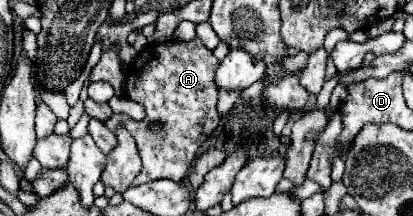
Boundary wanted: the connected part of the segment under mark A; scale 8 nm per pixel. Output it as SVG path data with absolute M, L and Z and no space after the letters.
M200 38L190 42L168 40L162 44L148 44L136 56L134 64L130 64L124 96L140 102L146 110L146 118L138 122L130 116L116 114L106 122L106 126L112 130L124 126L136 140L138 154L142 158L142 170L132 186L160 178L182 182L190 172L200 144L220 122L220 112L216 108L218 86L214 82L218 64L220 62L216 56L204 48L204 44L200 44Z

